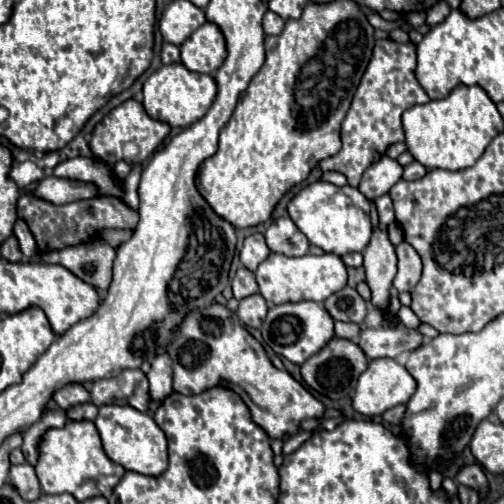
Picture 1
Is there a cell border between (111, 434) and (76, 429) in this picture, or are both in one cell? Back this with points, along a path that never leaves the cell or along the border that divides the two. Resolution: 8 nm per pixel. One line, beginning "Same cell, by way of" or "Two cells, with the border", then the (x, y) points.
Two cells, with the border (94, 421), (100, 433), (106, 456), (116, 462), (116, 464), (123, 466), (127, 471)

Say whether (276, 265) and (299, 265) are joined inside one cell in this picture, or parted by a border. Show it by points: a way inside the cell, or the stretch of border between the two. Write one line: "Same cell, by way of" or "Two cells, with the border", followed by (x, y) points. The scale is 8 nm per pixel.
Same cell, by way of (288, 268)

